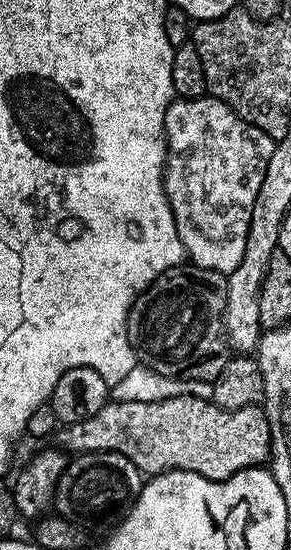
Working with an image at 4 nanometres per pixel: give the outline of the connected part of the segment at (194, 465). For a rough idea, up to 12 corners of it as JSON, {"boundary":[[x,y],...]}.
{"boundary":[[111,400],[71,454],[226,481],[270,456],[265,408]]}

